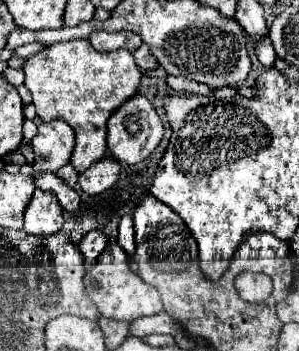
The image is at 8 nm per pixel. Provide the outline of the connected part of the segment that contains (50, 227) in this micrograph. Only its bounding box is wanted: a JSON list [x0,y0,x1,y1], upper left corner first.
[24,188,64,236]

